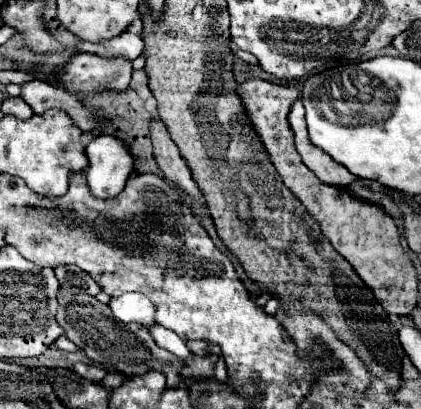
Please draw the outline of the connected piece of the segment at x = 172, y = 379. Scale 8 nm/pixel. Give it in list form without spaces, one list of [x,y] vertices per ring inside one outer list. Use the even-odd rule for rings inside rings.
[[[60,291],[58,301],[60,301],[60,307],[58,307],[56,317],[58,317],[58,323],[66,331],[66,337],[74,341],[98,365],[104,365],[106,369],[116,369],[128,377],[146,373],[146,369],[156,367],[166,373],[168,387],[174,387],[180,381],[182,361],[174,357],[170,351],[158,347],[146,327],[138,323],[128,323],[128,325],[118,323],[108,305],[88,295],[76,295],[76,299],[64,299],[64,291]]]

